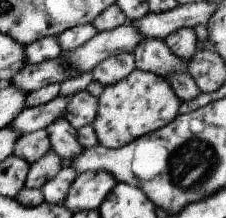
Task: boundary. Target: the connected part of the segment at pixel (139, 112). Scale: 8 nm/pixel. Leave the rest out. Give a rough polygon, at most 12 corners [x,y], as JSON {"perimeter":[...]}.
{"perimeter":[[137,69],[106,85],[91,125],[113,149],[171,123],[180,101]]}

